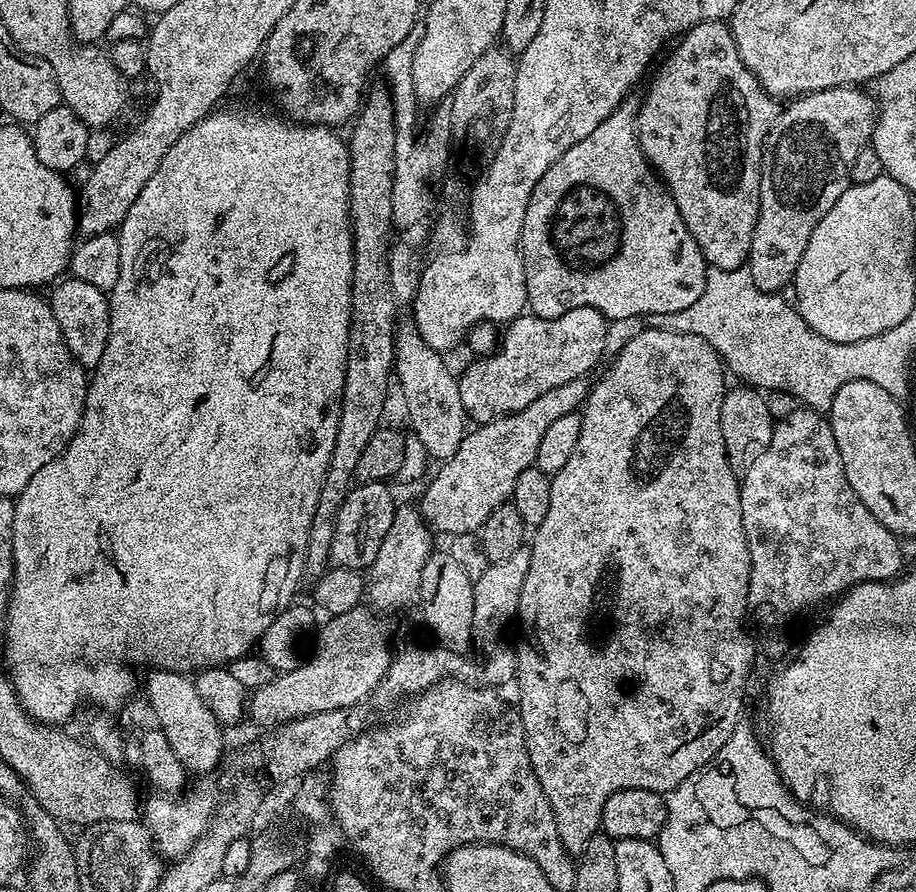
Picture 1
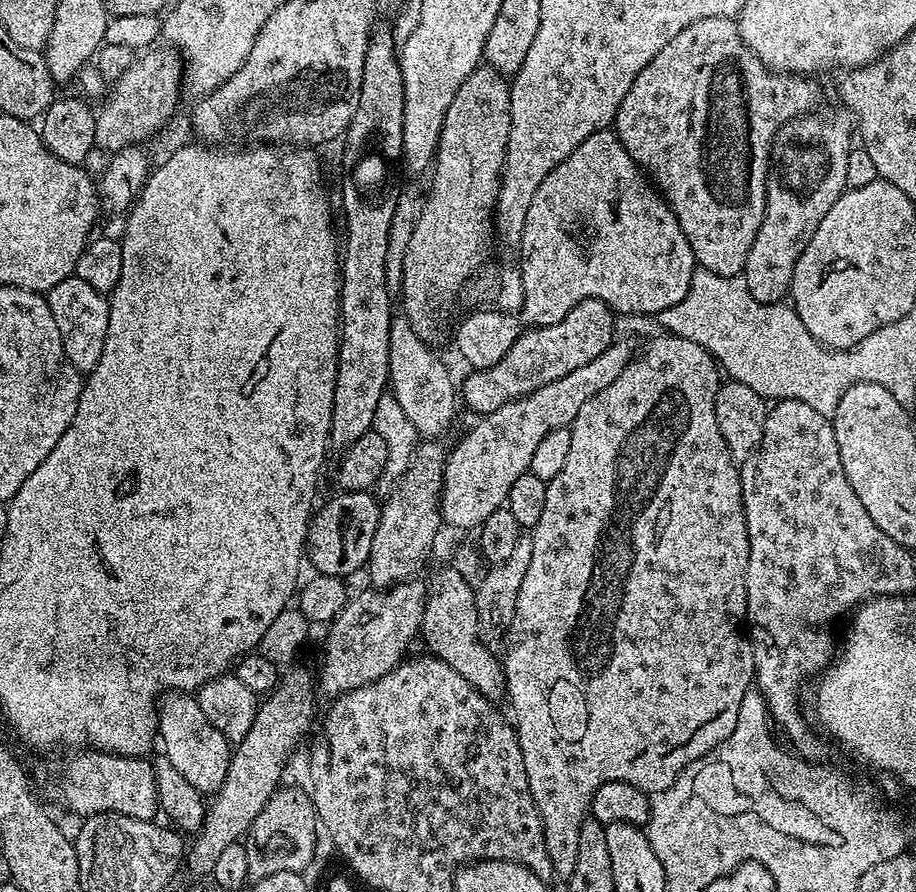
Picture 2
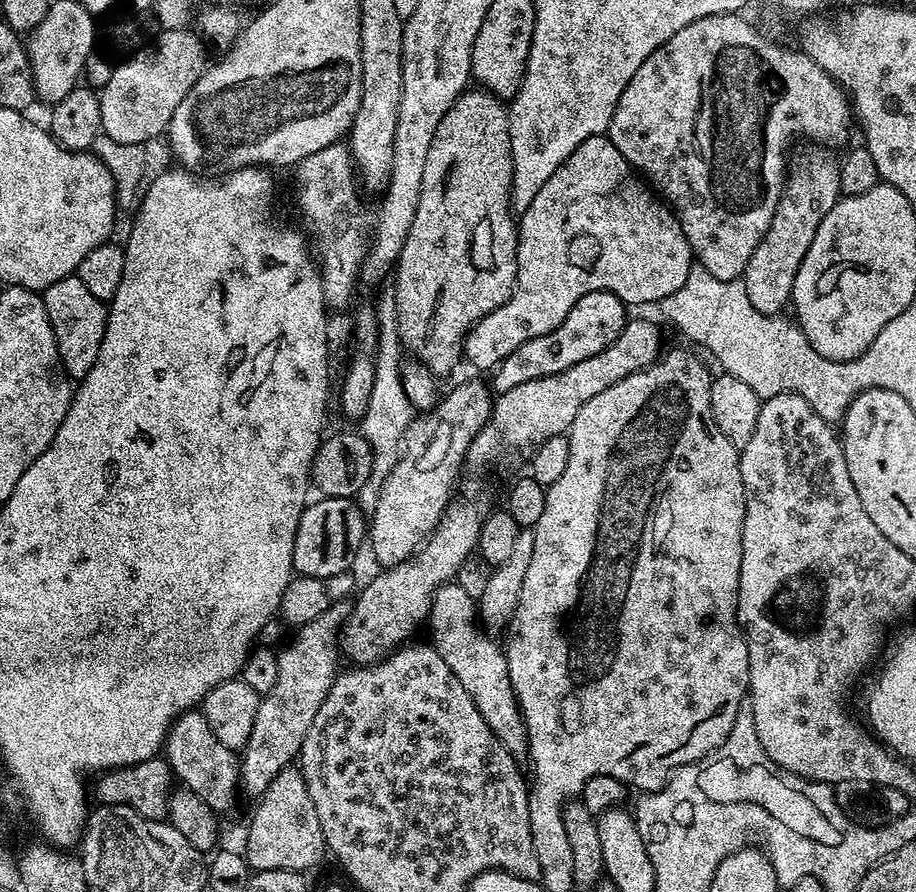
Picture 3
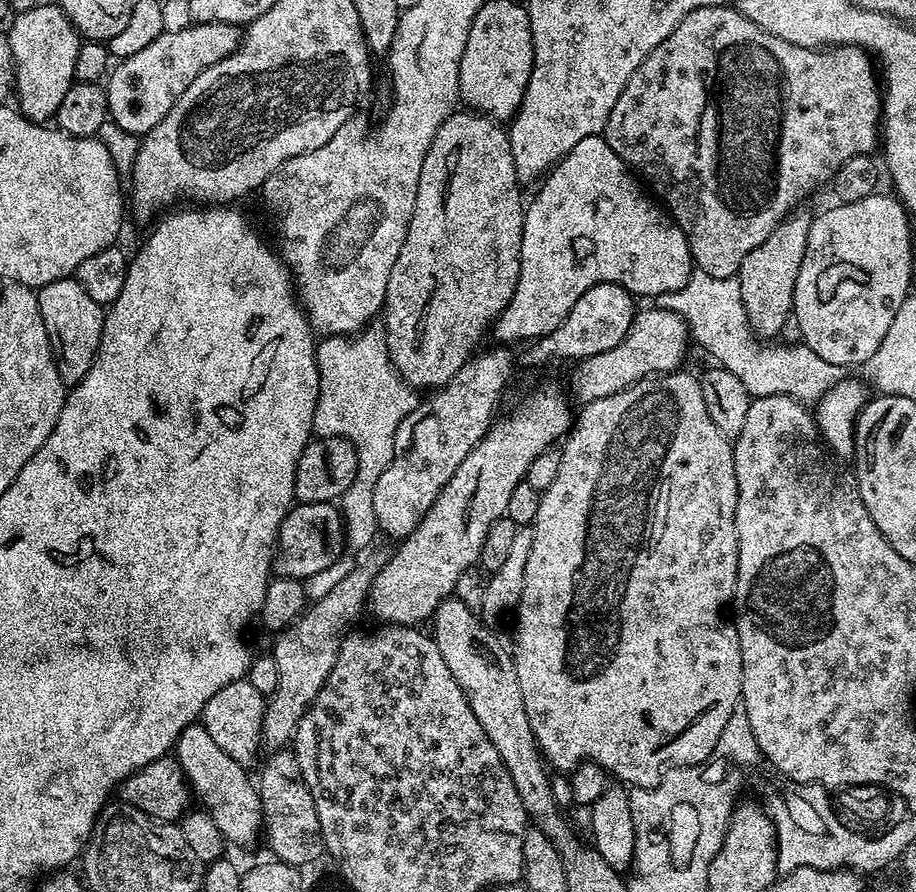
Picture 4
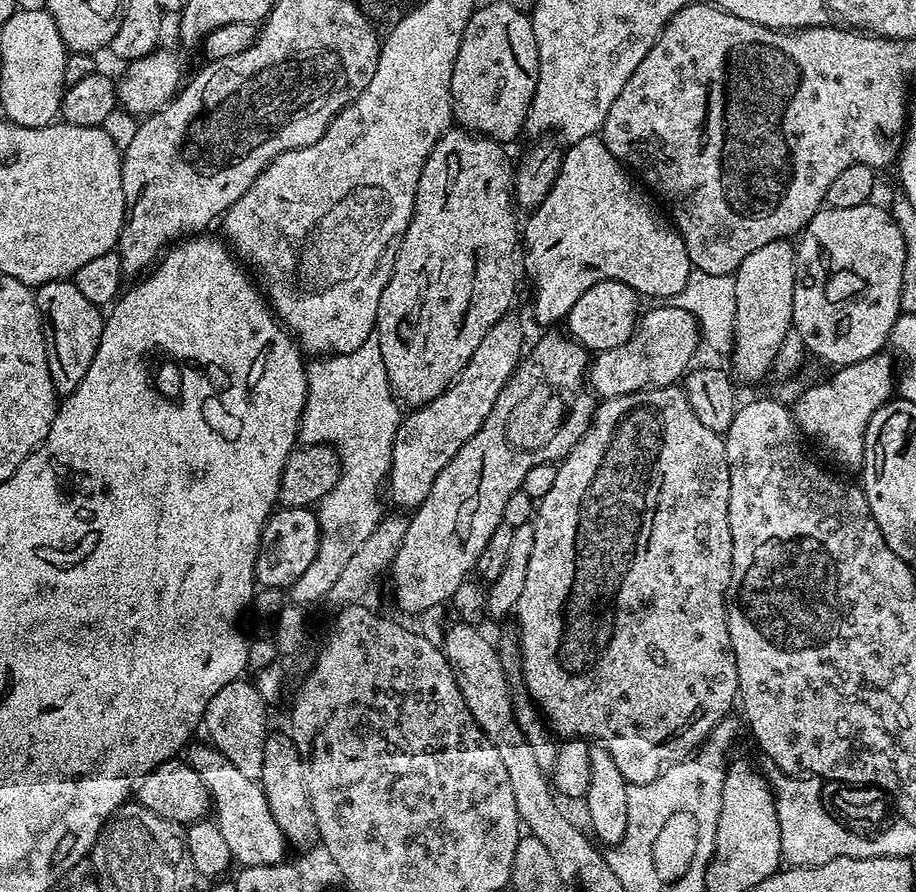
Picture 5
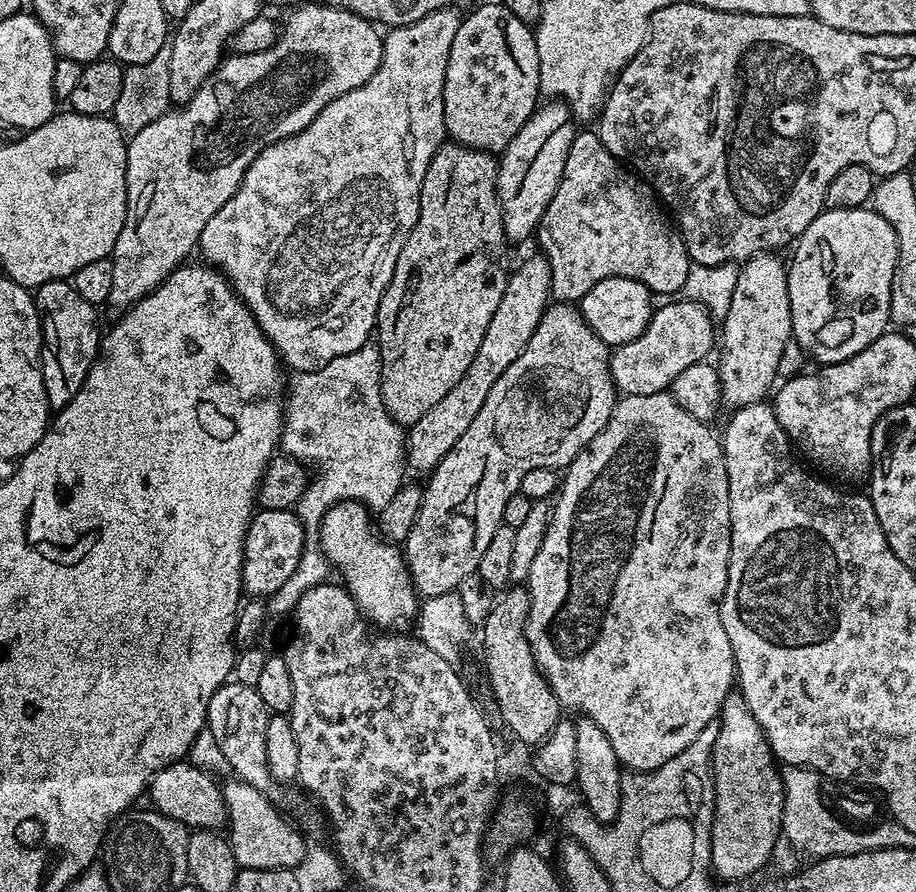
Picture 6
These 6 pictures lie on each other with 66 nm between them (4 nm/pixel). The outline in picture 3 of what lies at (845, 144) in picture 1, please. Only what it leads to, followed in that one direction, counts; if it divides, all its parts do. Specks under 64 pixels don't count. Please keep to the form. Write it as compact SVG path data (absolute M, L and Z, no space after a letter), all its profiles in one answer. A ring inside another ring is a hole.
M828 146L804 147L808 148L787 161L784 189L774 210L774 218L762 242L758 242L754 254L750 254L750 262L746 262L742 277L750 306L763 316L775 316L783 313L784 307L789 307L798 266L802 266L802 258L806 258L806 250L810 250L810 242L814 242L822 218L826 218L836 201L841 199L840 160L832 153L835 151Z

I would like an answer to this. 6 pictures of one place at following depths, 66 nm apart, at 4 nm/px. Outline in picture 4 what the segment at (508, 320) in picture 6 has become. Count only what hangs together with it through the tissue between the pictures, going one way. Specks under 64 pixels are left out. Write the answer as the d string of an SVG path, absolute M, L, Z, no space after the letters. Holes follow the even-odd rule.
M495 346L489 352L473 355L443 388L433 391L429 400L421 399L416 408L402 418L394 434L394 454L390 466L382 470L374 486L374 518L381 533L399 542L422 522L434 498L450 482L462 458L487 434L497 415L500 395L512 376L512 352L508 346Z

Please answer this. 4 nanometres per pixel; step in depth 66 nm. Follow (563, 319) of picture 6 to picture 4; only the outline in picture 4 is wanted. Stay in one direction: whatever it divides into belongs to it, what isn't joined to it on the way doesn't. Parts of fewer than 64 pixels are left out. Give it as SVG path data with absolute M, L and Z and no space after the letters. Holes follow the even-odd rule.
M548 384L545 388L538 389L521 408L514 409L509 416L501 415L493 419L487 434L476 443L474 450L470 450L470 454L466 454L466 458L462 458L462 466L454 470L450 482L442 486L438 498L434 498L434 506L430 506L422 522L418 522L416 529L395 545L396 553L389 555L378 570L370 593L370 612L380 619L377 621L381 625L423 625L423 620L425 619L425 623L435 616L439 604L453 595L458 578L466 570L477 567L482 542L486 542L486 530L490 530L499 516L505 515L510 493L514 491L514 486L518 486L527 477L530 462L534 462L538 454L549 451L555 445L552 444L555 440L563 441L573 427L574 408L572 412L566 392L565 396L562 389Z

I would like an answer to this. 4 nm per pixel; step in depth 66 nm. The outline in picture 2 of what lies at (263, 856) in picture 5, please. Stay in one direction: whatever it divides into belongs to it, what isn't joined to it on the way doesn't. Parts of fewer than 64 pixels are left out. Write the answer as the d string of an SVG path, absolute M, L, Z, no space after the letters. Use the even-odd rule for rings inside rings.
M170 692L158 704L158 744L162 754L199 792L215 794L222 786L233 745L210 724L195 695Z

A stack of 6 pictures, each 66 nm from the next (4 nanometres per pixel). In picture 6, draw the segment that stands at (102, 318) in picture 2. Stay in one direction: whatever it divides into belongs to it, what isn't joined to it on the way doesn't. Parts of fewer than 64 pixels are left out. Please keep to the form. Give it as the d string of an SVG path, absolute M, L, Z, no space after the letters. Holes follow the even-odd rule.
M68 280L46 282L41 288L35 289L34 299L40 315L40 332L44 336L44 345L40 351L42 382L46 386L49 409L59 410L72 401L78 390L82 390L86 382L86 374L96 361L102 339L102 327L100 328L100 320L96 317L98 308L97 305L86 302L86 298L82 298L82 294L78 294L78 290L74 290L74 286Z

